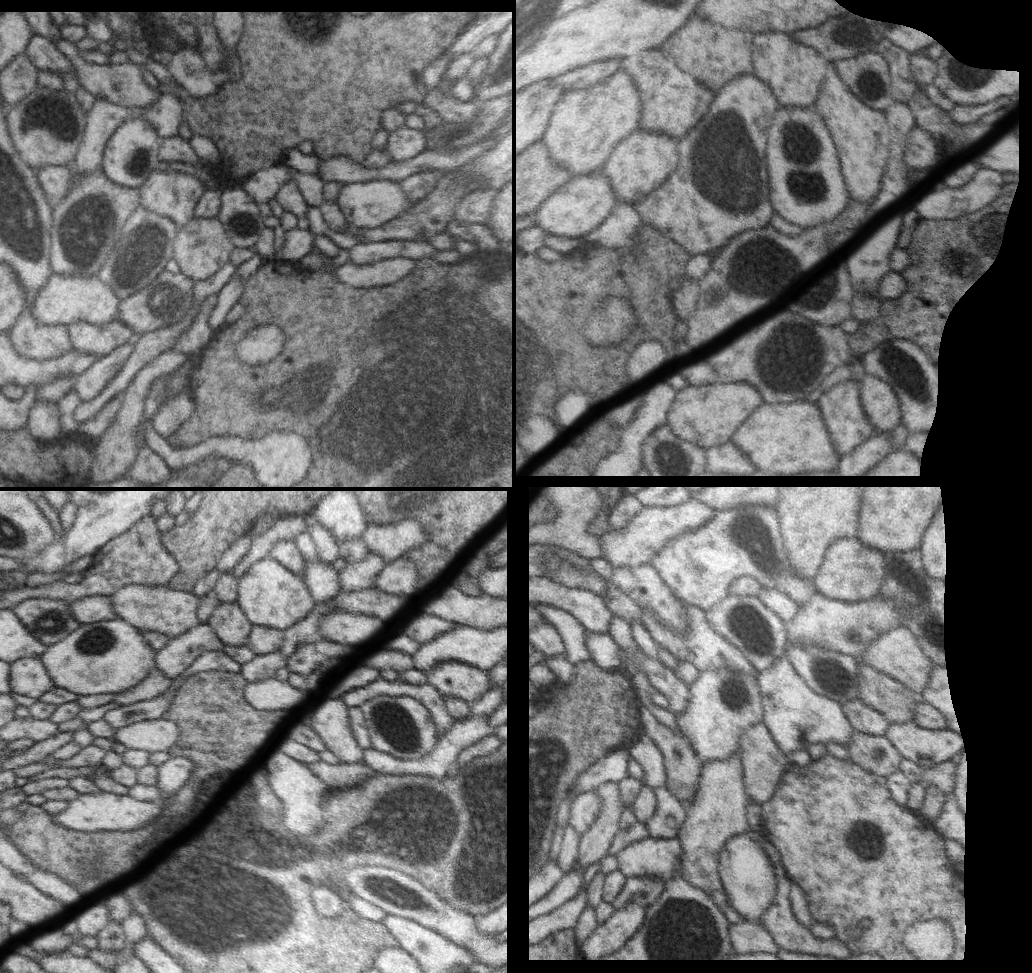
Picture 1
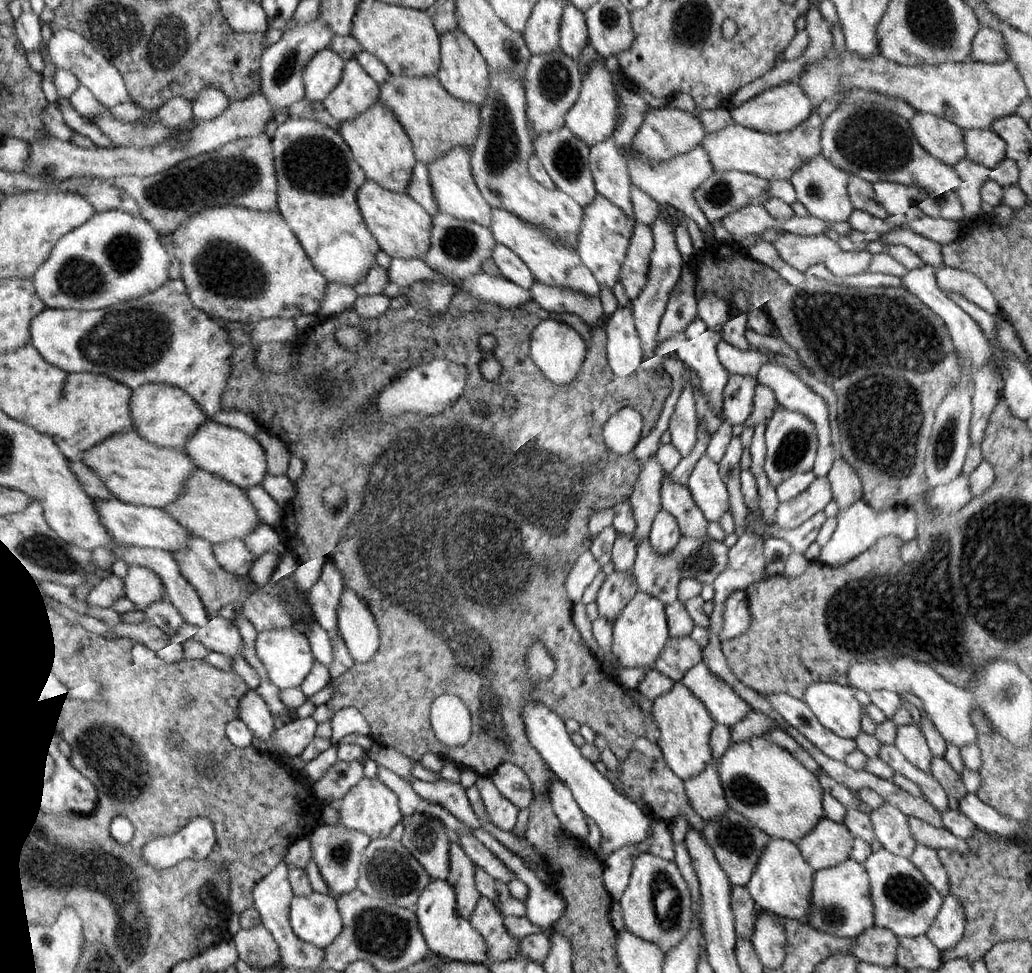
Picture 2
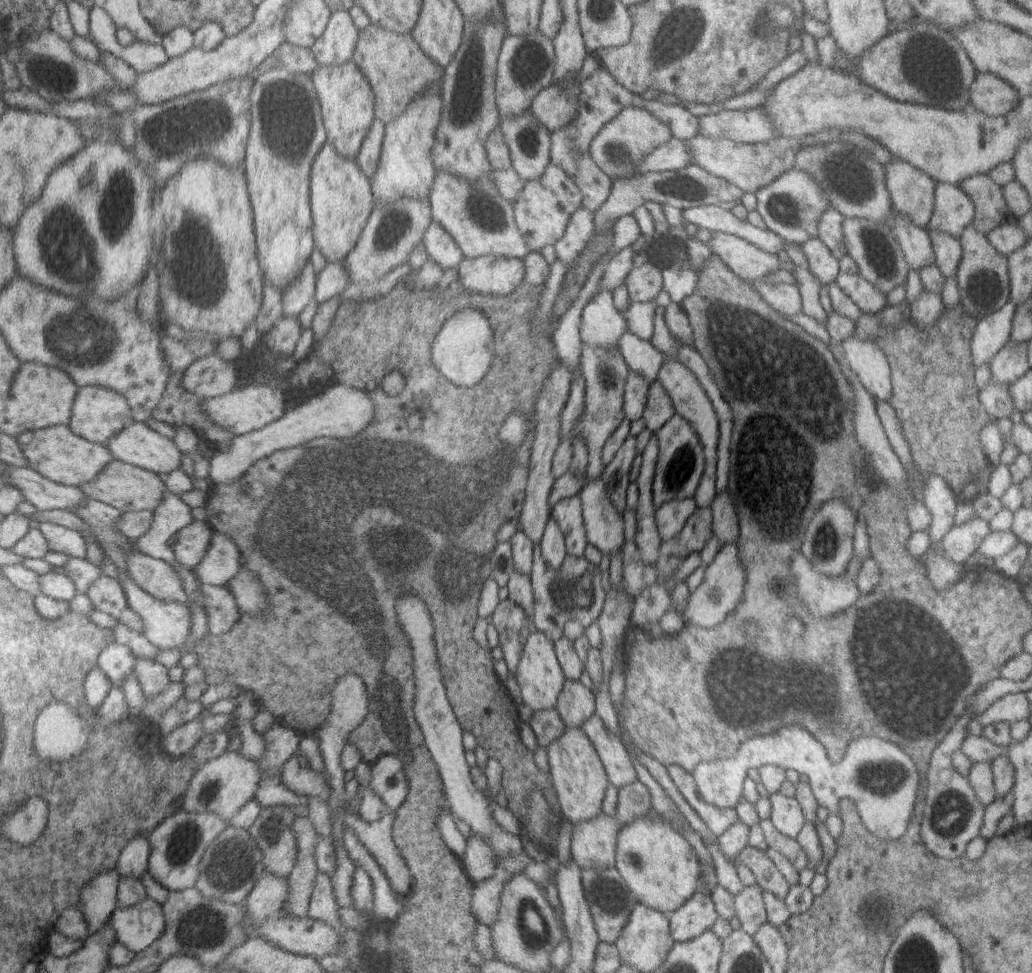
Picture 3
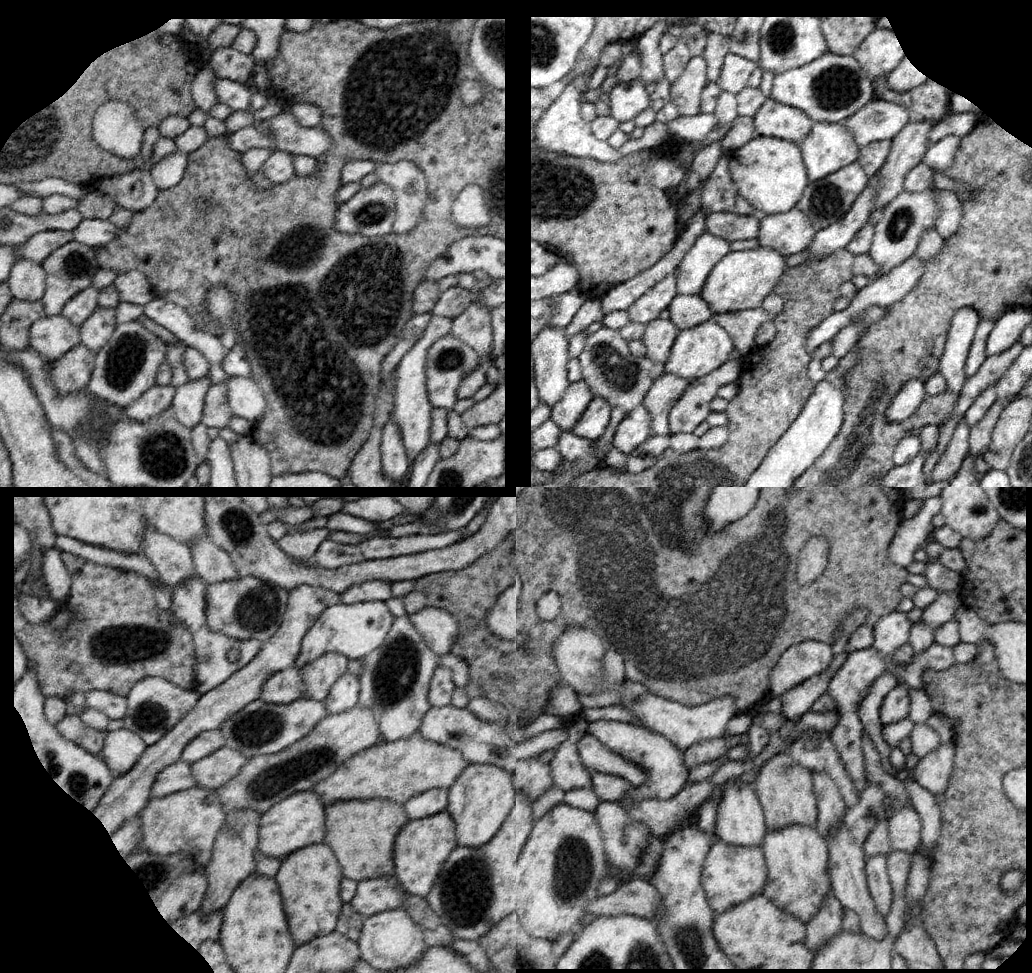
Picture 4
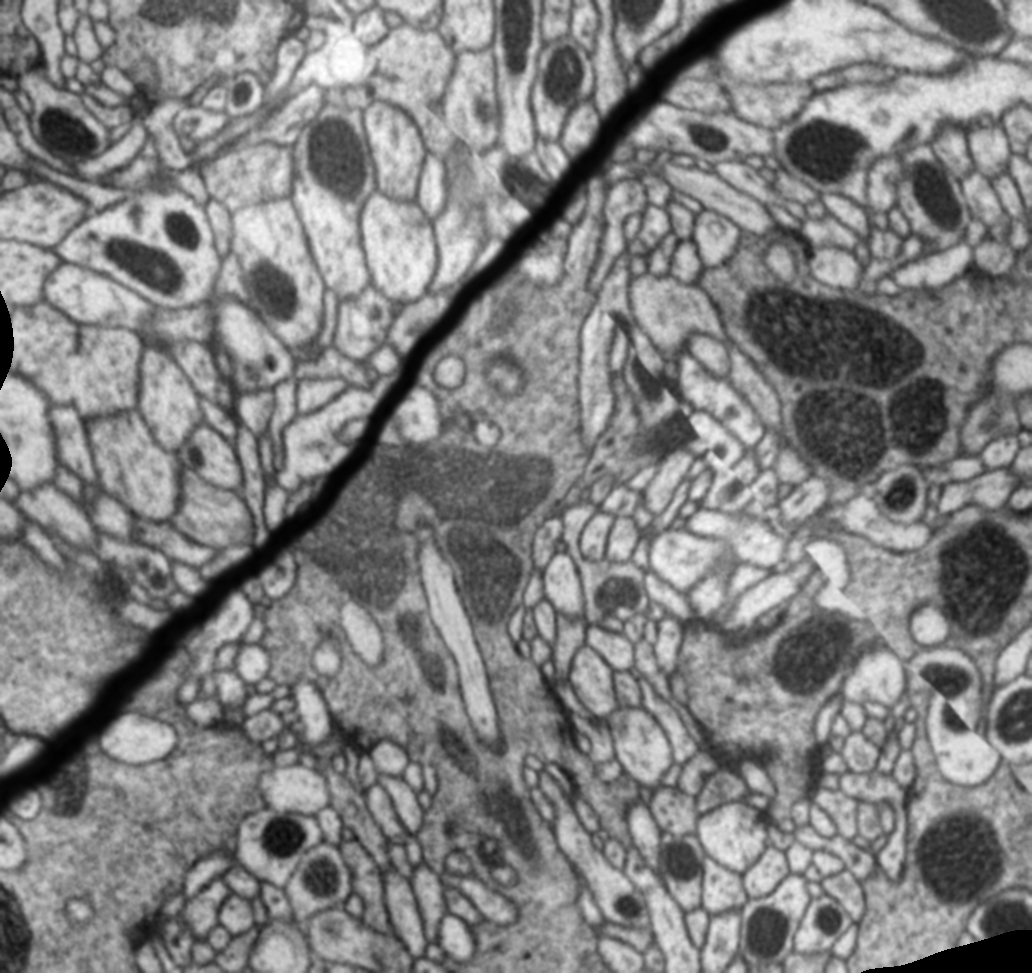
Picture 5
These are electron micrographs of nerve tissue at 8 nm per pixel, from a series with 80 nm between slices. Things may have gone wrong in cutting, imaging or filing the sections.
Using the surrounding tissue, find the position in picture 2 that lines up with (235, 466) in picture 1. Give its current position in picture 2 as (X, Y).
(541, 705)

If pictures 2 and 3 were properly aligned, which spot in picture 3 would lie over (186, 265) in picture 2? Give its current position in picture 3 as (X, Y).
(156, 244)

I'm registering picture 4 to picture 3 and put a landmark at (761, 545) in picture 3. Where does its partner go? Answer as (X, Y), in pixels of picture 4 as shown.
(415, 254)

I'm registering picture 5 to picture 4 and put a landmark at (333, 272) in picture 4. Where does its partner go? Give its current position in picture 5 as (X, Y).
(880, 423)

